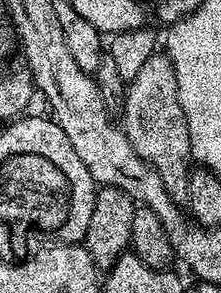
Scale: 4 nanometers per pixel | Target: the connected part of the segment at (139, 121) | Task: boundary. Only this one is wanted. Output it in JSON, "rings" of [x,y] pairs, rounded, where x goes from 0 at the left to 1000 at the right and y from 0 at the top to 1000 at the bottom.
{"rings":[[[697,181],[665,195],[665,208],[647,208],[629,249],[611,249],[579,287],[561,392],[557,444],[611,522],[629,522],[629,536],[647,536],[647,549],[719,590],[738,638],[756,659],[774,659],[801,696],[851,696],[846,625],[873,556],[864,468],[828,358],[810,358],[810,276],[792,276],[792,222],[765,205],[760,184]]]}

